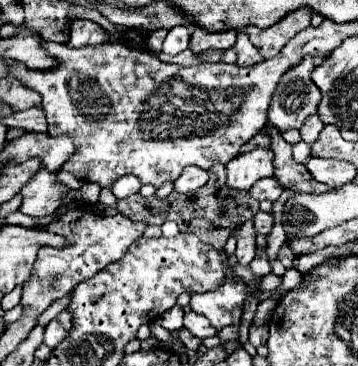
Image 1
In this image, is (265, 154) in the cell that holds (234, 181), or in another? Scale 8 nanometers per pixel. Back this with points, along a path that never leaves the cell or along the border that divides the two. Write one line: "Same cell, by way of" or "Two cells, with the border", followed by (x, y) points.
Same cell, by way of (232, 176), (251, 159)

